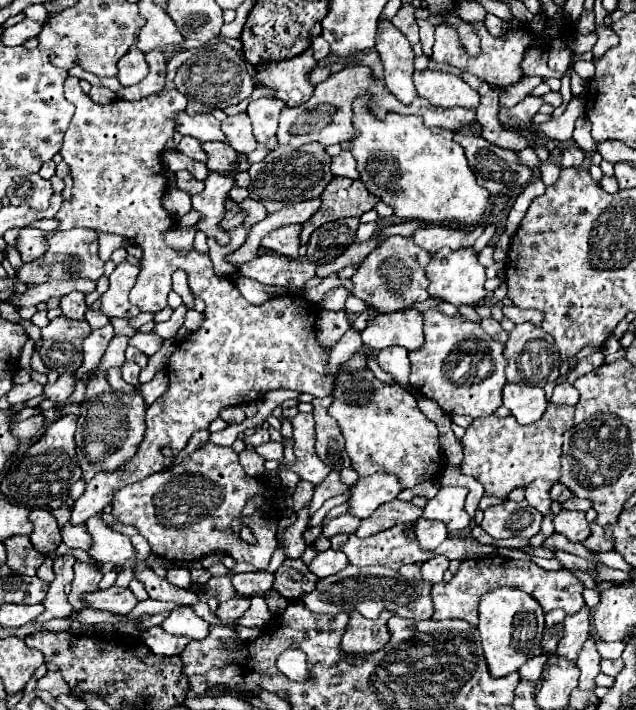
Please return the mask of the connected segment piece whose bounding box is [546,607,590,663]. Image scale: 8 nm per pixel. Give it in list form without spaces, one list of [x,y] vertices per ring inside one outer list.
[[[582,607],[576,615],[566,615],[564,625],[566,625],[564,637],[560,639],[556,651],[546,655],[546,657],[550,659],[556,655],[564,655],[570,663],[576,663],[578,653],[580,653],[584,641],[588,639],[588,633],[590,633],[590,611],[588,611],[588,607]]]

